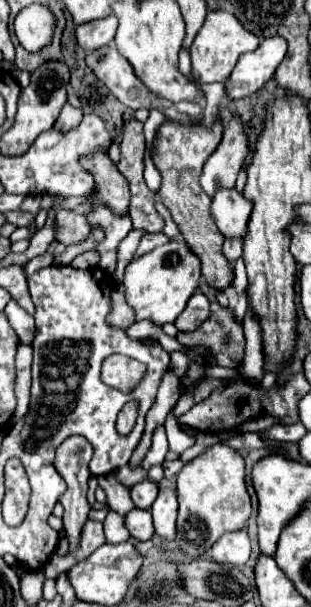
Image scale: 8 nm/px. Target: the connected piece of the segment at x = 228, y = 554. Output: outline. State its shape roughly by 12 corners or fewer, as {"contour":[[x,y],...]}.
{"contour":[[247,531],[223,535],[211,549],[217,563],[245,565],[251,555]]}

